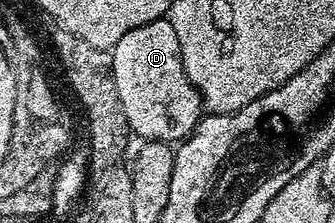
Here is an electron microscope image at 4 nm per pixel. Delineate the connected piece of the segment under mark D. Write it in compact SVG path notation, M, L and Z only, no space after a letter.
M163 16L148 24L140 24L140 28L132 28L132 32L124 32L124 36L120 36L114 49L110 51L110 59L112 76L116 80L116 94L120 96L124 116L133 133L139 134L137 137L142 140L171 144L177 144L189 138L195 126L198 125L200 99L197 90L184 72L180 40L176 40L176 28L172 28L169 17Z

